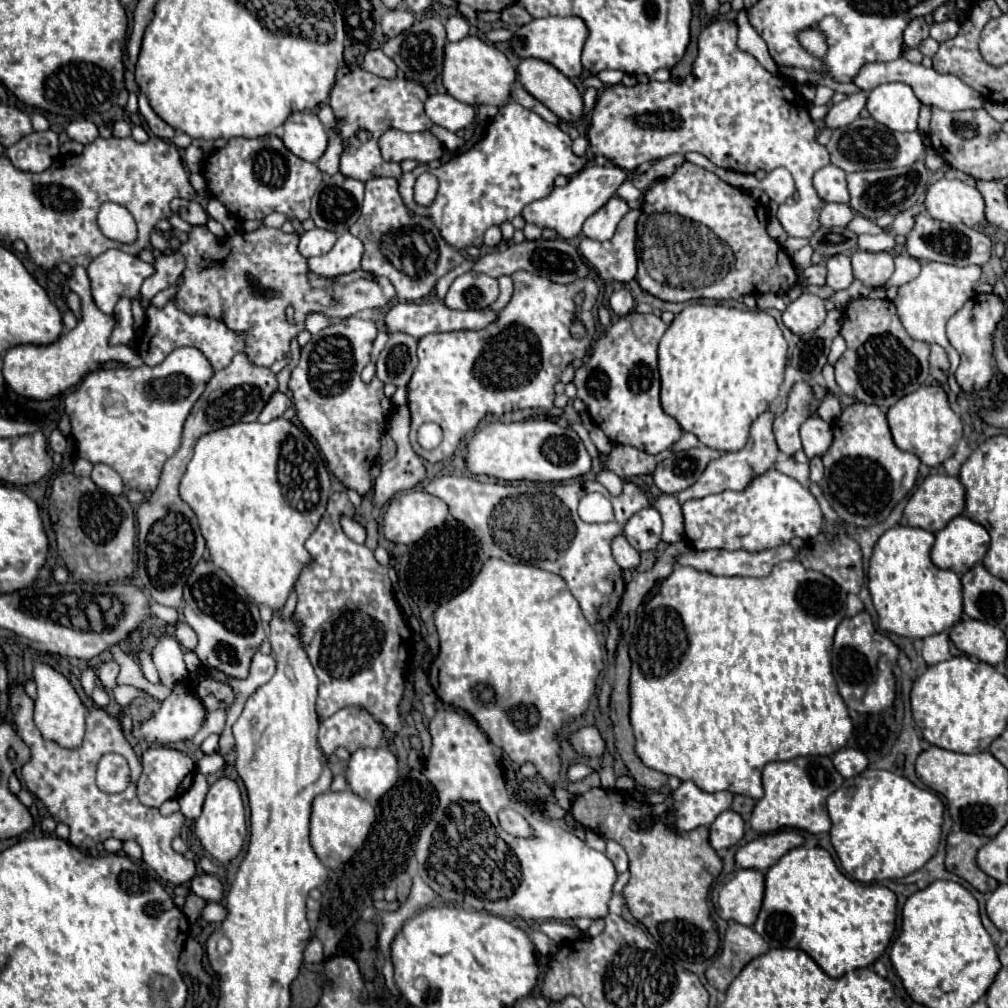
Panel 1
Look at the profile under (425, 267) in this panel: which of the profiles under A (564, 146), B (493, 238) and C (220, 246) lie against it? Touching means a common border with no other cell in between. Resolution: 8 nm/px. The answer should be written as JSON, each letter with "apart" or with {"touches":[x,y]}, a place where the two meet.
{"A":{"touches":[428,218]},"B":"apart","C":{"touches":[368,272]}}

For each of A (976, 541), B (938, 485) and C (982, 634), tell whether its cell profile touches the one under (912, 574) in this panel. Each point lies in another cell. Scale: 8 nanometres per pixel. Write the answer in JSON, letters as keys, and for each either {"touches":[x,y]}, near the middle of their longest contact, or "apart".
{"A":{"touches":[935,564]},"B":{"touches":[918,527]},"C":{"touches":[954,623]}}

